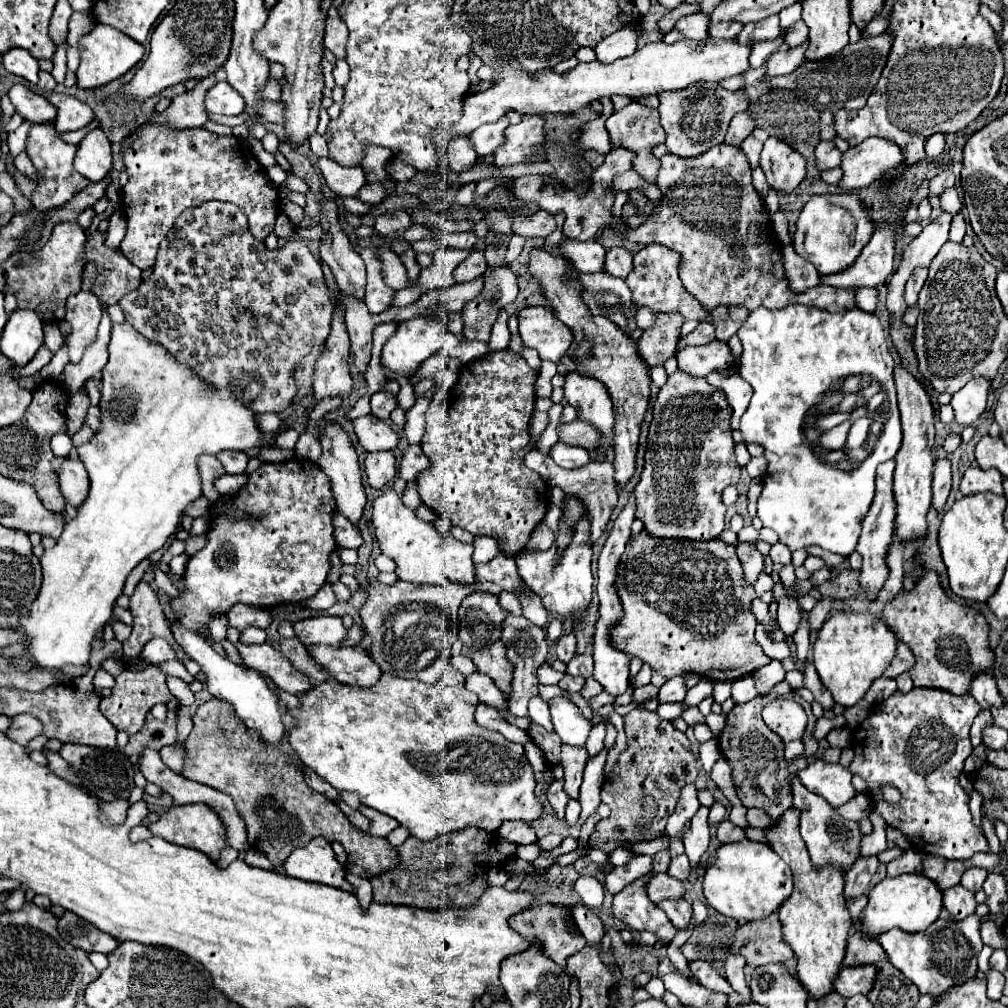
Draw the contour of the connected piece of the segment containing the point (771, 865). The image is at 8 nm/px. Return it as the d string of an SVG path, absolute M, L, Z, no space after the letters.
M745 838L743 842L723 844L709 856L703 890L709 906L723 916L735 918L739 924L745 924L777 912L793 892L793 876L791 868L769 844L751 842Z

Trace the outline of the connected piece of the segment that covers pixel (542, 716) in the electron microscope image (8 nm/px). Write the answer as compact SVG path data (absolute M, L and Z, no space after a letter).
M536 695L530 699L528 703L529 717L532 721L537 722L546 730L554 732L548 707L549 705L540 698L540 695Z

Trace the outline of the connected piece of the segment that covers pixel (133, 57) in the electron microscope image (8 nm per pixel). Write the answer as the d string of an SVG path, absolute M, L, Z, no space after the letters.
M97 24L91 32L87 32L79 40L79 54L81 64L77 68L77 86L79 88L97 88L103 86L119 76L123 76L129 68L133 68L145 54L145 48L139 42L133 42L133 38L121 34L119 30L113 30L113 26Z

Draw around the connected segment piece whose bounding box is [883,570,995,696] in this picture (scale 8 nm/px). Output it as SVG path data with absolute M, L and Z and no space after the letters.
M929 570L911 592L899 592L891 600L883 618L891 632L905 642L915 654L915 666L909 670L915 688L937 688L955 696L963 696L971 688L971 680L979 672L989 672L995 654L989 648L989 624L975 608L953 602L939 584L937 572Z

